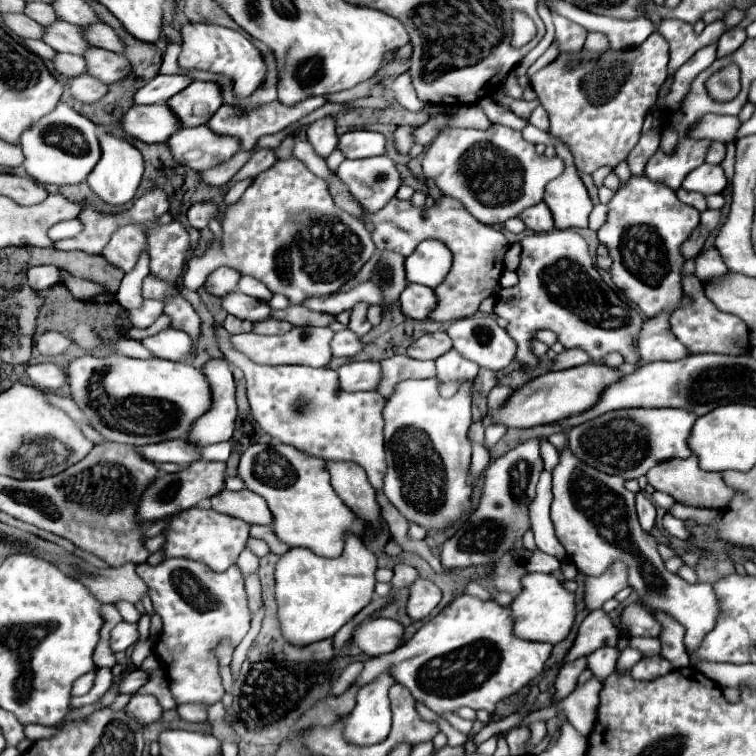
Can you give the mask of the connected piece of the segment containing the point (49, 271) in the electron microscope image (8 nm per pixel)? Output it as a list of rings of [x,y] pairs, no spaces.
[[[41,265],[41,267],[31,267],[27,271],[29,277],[29,287],[39,291],[39,289],[49,289],[61,281],[61,269],[55,265]]]

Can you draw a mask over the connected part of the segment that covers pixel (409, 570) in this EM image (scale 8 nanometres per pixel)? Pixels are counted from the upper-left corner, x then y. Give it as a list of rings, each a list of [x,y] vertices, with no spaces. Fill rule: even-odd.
[[[399,563],[393,571],[395,571],[395,575],[393,575],[393,579],[391,579],[391,585],[393,585],[395,589],[409,587],[409,585],[419,577],[417,571],[415,571],[411,565],[403,565],[403,563]]]

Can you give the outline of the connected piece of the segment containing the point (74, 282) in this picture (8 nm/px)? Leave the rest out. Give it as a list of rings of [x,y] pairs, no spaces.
[[[71,276],[65,283],[72,295],[79,300],[88,300],[104,293],[104,288],[86,279]]]

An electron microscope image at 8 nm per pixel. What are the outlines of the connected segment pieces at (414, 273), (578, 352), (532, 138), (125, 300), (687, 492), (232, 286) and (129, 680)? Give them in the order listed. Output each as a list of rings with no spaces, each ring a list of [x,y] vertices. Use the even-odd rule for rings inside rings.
[[[427,239],[407,257],[407,281],[435,289],[449,273],[451,261],[453,255],[441,241]]]
[[[569,349],[569,351],[563,351],[561,355],[557,355],[557,359],[553,361],[553,369],[569,369],[569,367],[577,367],[577,365],[583,365],[589,361],[591,361],[591,357],[583,349]]]
[[[527,125],[521,133],[523,133],[523,137],[525,137],[529,143],[533,143],[533,145],[537,145],[537,143],[545,143],[545,145],[553,145],[553,147],[555,147],[555,139],[553,139],[549,133],[539,131],[539,129],[533,127],[533,125]]]
[[[147,251],[141,255],[139,263],[135,265],[135,269],[131,273],[127,273],[121,281],[121,287],[117,291],[119,303],[123,307],[135,307],[139,309],[143,305],[143,297],[141,297],[141,283],[143,279],[149,275],[149,255]]]
[[[691,455],[689,459],[669,459],[659,463],[657,467],[649,469],[647,473],[649,483],[667,495],[671,495],[675,501],[691,507],[705,507],[705,509],[723,509],[727,501],[733,495],[733,489],[727,487],[721,479],[721,473],[709,473],[699,467],[699,459]]]
[[[219,267],[219,269],[215,269],[215,271],[207,277],[205,289],[207,289],[211,295],[225,297],[227,293],[233,293],[233,291],[237,289],[239,277],[241,277],[241,273],[237,273],[235,269]]]
[[[133,669],[131,673],[123,675],[123,679],[117,683],[117,691],[121,695],[133,695],[137,689],[141,689],[147,681],[147,673],[141,669]]]

